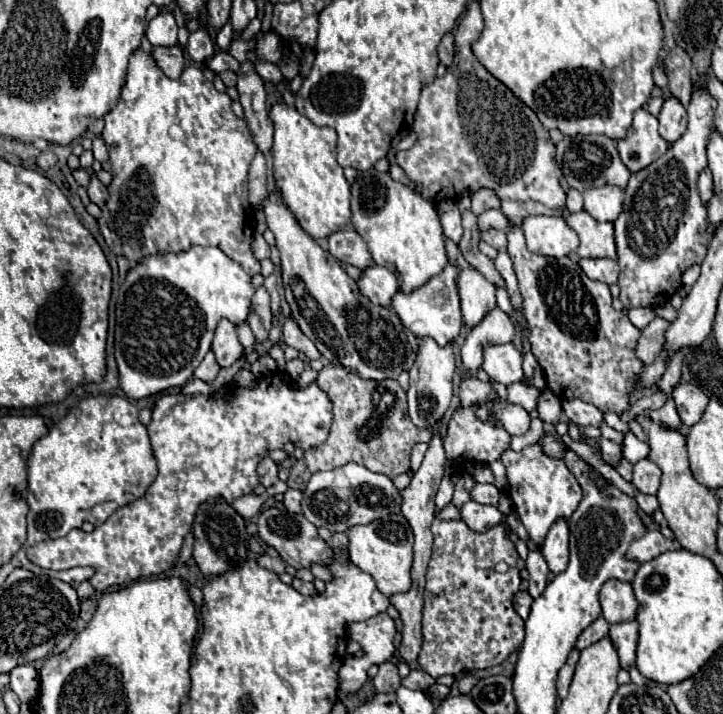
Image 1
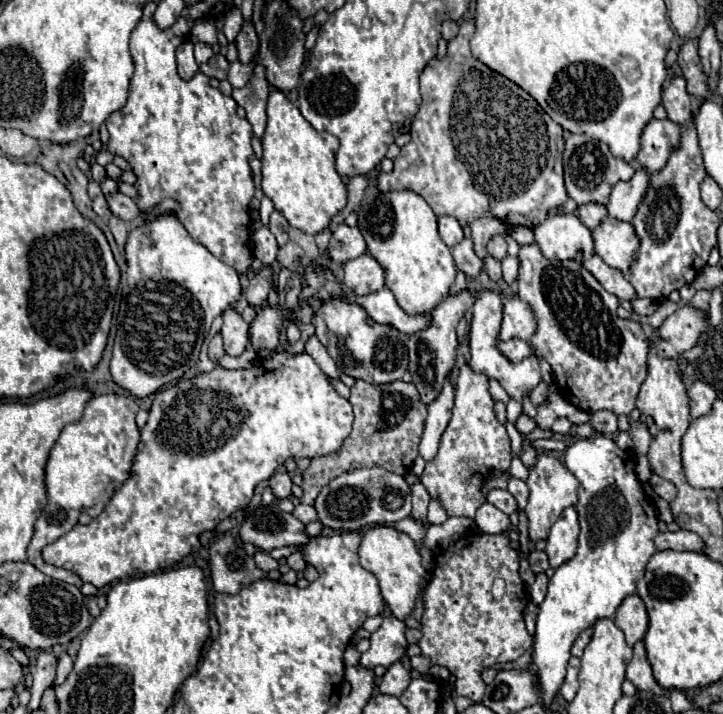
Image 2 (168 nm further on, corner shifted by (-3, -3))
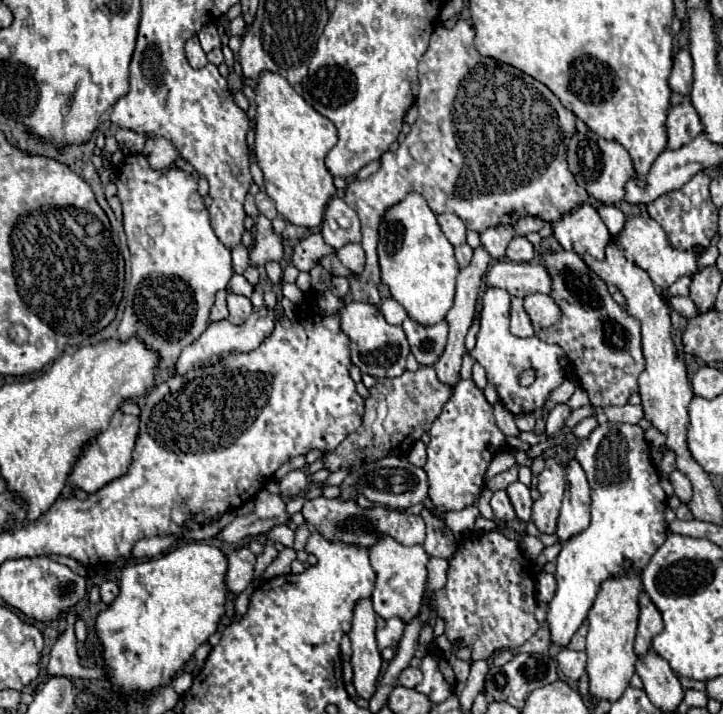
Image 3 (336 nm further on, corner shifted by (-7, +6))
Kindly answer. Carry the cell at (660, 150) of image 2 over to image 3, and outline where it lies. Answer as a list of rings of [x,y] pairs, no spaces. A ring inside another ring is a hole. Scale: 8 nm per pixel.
[[[684,101],[668,113],[668,149],[680,149],[704,131],[698,111],[690,101]]]

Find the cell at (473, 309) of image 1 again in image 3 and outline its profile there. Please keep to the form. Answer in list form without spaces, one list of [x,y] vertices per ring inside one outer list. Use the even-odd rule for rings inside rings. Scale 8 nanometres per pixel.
[[[490,287],[482,297],[482,321],[480,321],[480,331],[476,335],[476,347],[470,351],[470,357],[476,359],[486,369],[488,385],[496,389],[502,405],[514,415],[534,413],[536,409],[544,409],[550,393],[556,387],[560,387],[566,379],[564,369],[560,365],[560,359],[564,357],[560,345],[544,343],[536,335],[520,339],[510,333],[510,295],[508,291],[498,287]],[[528,369],[536,371],[536,379],[532,385],[522,387],[520,373]]]

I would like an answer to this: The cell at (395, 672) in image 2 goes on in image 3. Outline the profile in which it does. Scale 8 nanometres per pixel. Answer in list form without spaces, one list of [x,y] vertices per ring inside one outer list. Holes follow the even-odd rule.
[[[406,667],[398,677],[398,683],[404,687],[416,687],[420,681],[422,681],[422,671],[416,667]]]

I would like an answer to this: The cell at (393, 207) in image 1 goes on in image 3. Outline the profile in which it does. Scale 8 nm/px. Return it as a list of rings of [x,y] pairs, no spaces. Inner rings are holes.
[[[408,193],[406,199],[384,213],[378,257],[382,283],[388,285],[392,297],[406,309],[408,317],[424,327],[440,323],[454,303],[454,285],[460,267],[454,259],[454,247],[444,239],[436,215],[420,193]]]

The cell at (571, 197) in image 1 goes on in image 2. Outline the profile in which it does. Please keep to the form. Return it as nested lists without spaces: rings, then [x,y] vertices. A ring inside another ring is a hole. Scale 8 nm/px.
[[[588,202],[588,204],[580,204],[580,206],[578,206],[578,216],[580,216],[580,220],[582,220],[584,226],[594,228],[594,226],[600,224],[608,214],[606,214],[606,208],[604,208],[602,204]]]

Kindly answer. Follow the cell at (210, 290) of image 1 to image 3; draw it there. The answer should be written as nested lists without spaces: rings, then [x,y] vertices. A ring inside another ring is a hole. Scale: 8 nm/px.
[[[132,153],[118,167],[116,187],[132,255],[132,277],[118,339],[132,335],[144,339],[160,355],[160,369],[172,369],[176,355],[208,325],[212,299],[232,277],[230,251],[210,227],[196,179],[182,167],[154,169],[144,155]]]

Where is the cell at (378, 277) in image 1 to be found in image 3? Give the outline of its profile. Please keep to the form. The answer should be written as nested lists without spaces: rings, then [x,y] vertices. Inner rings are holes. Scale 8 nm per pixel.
[[[346,243],[336,251],[336,257],[342,261],[344,267],[348,267],[352,273],[360,273],[364,269],[364,249],[358,243]]]

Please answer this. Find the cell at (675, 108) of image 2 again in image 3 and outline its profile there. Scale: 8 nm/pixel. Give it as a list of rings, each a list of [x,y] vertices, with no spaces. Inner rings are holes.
[[[680,49],[674,57],[670,87],[676,93],[684,93],[684,95],[690,93],[690,87],[692,87],[692,55],[686,49]]]

